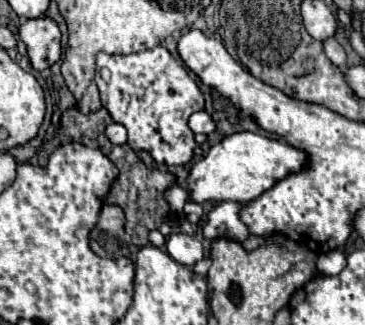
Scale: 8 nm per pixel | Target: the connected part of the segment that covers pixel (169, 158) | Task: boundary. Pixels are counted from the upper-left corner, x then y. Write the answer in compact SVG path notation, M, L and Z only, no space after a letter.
M157 46L127 56L101 52L97 54L95 84L101 92L103 108L107 108L117 124L127 128L127 144L133 150L143 150L157 164L165 166L191 162L197 142L187 122L191 114L205 110L205 98L195 80L187 76L187 70L177 64L167 48Z

